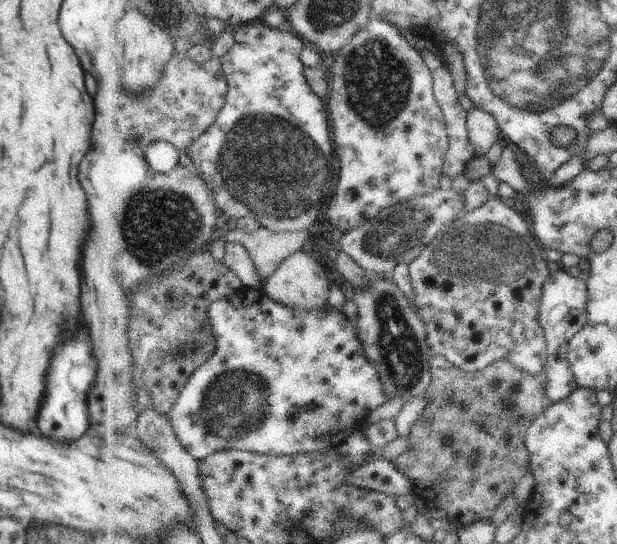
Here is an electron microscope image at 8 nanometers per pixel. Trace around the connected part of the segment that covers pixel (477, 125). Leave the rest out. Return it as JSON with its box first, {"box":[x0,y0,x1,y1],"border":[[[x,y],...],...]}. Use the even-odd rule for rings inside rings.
{"box":[468,106,503,156],"border":[[[476,106],[469,110],[468,129],[478,156],[489,153],[491,147],[499,142],[503,133],[499,121],[492,114]]]}

